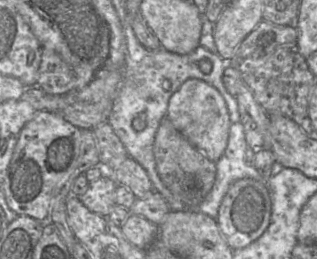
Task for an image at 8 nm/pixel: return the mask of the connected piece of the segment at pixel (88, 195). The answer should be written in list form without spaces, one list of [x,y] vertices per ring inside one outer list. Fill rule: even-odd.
[[[102,176],[78,199],[91,212],[107,218],[116,206],[116,186],[111,178]]]

